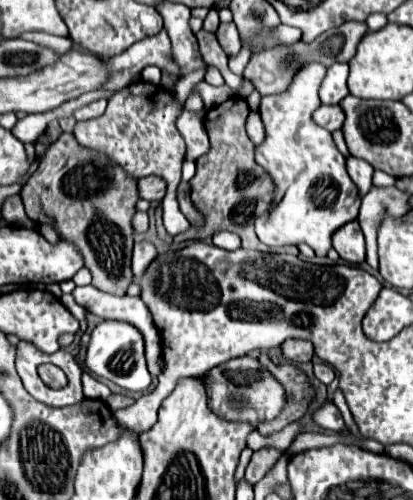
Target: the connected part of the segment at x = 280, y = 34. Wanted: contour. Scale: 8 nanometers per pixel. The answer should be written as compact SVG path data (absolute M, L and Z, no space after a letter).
M279 26L275 28L275 40L283 42L283 44L295 44L301 38L301 30L299 28L291 28L291 26Z

